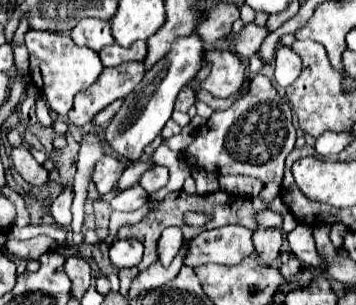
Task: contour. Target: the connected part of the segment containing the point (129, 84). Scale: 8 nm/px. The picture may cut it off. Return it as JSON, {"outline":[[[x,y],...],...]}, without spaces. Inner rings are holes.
{"outline":[[[125,63],[119,67],[105,69],[91,87],[75,95],[73,109],[69,111],[69,121],[79,127],[91,123],[93,117],[109,103],[127,97],[127,93],[135,89],[143,75],[145,75],[143,63]]]}

